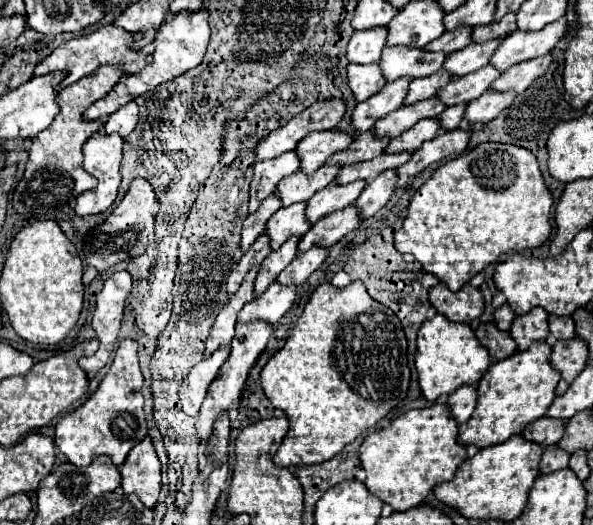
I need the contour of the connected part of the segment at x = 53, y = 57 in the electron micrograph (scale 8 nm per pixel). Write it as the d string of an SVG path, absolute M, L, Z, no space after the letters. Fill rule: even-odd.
M102 26L96 32L90 32L86 36L80 38L72 38L68 42L64 42L62 46L58 46L48 58L46 62L40 62L36 66L36 74L48 74L48 72L56 72L56 70L68 70L70 74L64 78L64 82L60 82L60 88L78 82L80 78L88 76L90 72L94 72L98 66L104 64L112 64L112 66L122 66L122 70L126 74L136 74L140 72L146 64L150 64L150 56L152 54L144 54L142 50L134 50L132 44L136 42L134 34L118 28L118 26Z

